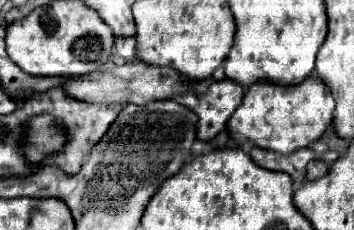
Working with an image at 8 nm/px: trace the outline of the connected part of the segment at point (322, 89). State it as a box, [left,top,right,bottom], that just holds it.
[227,77,335,155]

